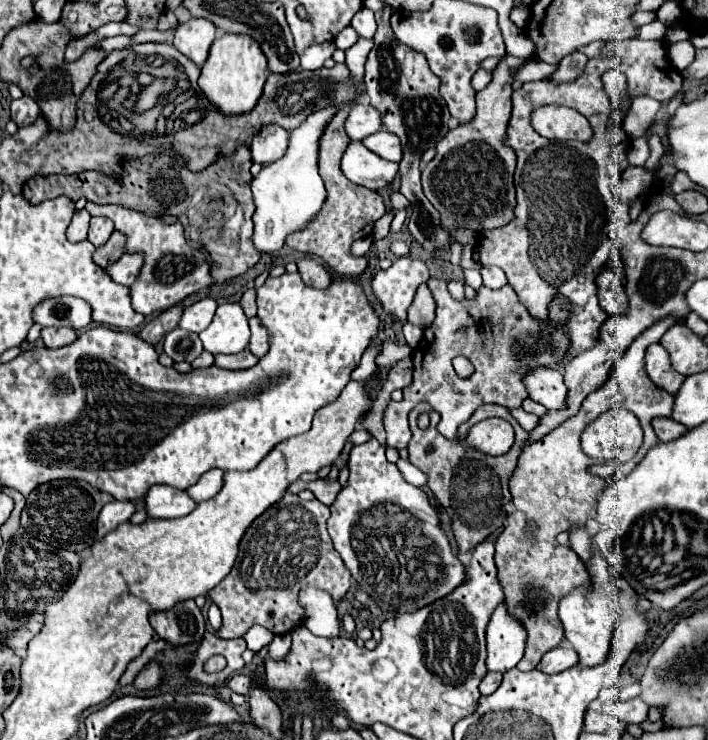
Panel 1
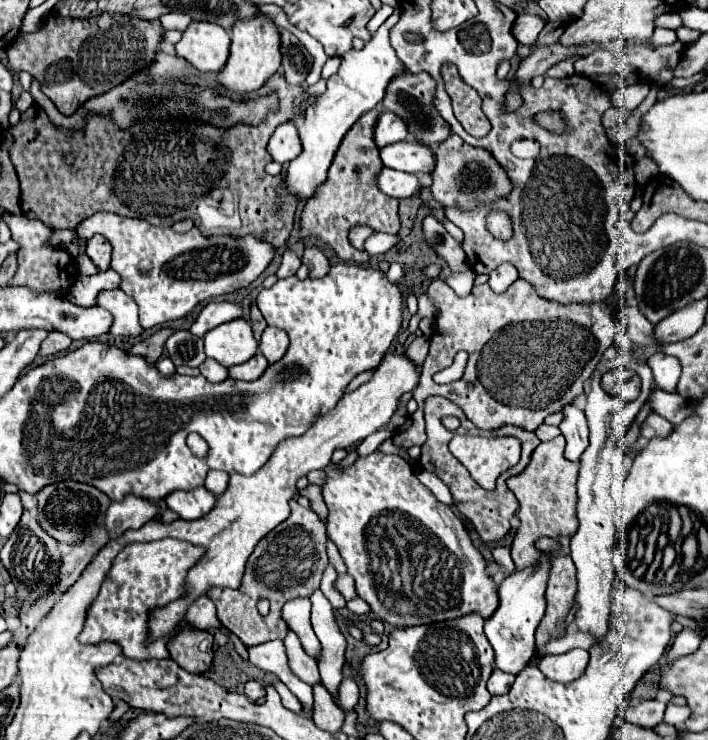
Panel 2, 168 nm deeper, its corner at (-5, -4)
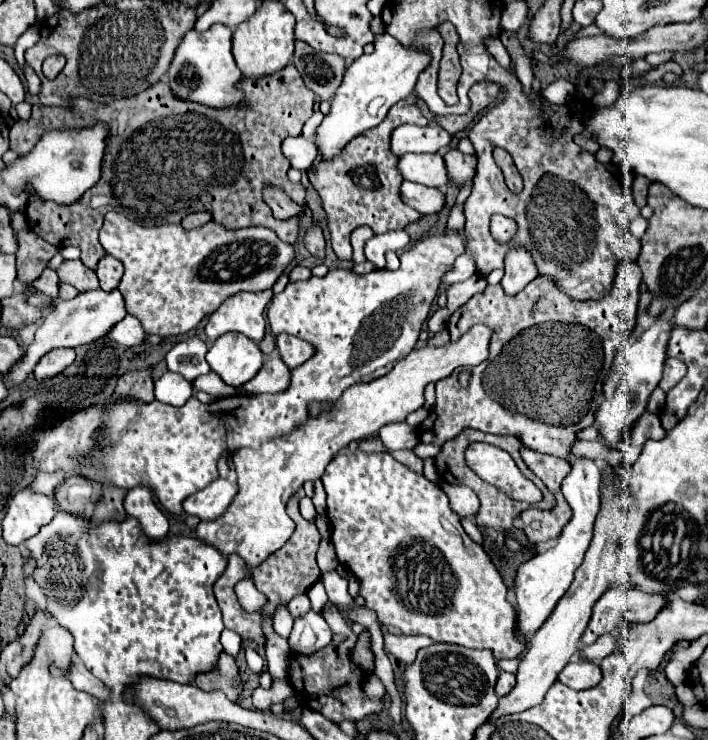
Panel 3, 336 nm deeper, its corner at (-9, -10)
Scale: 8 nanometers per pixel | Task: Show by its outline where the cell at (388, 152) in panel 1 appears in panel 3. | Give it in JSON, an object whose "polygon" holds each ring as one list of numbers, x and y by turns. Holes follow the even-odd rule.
{"polygon":[[408,153,400,157,398,169,406,181,414,181,420,185,444,187,450,183,446,163,440,153,424,153,424,155]]}

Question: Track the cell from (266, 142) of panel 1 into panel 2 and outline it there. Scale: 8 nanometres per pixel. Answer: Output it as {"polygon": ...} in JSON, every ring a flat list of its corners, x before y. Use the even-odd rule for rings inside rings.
{"polygon":[[284,123,284,125,278,125,276,131,272,133,270,141,268,141,268,153,274,161,278,163,288,163,292,161,294,157,300,155,302,151,302,145,300,145,300,139,298,139,298,131,292,123]]}

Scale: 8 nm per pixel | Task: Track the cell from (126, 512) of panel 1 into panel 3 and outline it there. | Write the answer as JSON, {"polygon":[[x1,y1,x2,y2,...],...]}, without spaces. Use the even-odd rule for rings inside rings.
{"polygon":[[140,485,128,491,124,499,124,509,130,517,136,517,150,537,164,537,168,533,168,519,156,507,152,491,148,485]]}

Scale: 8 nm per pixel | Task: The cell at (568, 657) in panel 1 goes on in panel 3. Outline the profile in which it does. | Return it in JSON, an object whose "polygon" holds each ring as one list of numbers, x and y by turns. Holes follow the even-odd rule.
{"polygon":[[582,659,570,661,558,675,560,683,564,683,570,689,576,689,576,691,590,689,590,687,598,685,600,679,602,679,600,667,592,661,582,661]]}

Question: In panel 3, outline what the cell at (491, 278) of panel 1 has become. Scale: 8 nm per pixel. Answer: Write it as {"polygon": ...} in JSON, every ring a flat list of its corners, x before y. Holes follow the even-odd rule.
{"polygon":[[512,247,504,257,504,267,506,267,506,275,502,279,502,289,508,295,516,295,532,279,538,277,536,263,532,263,532,257,528,255,526,247]]}

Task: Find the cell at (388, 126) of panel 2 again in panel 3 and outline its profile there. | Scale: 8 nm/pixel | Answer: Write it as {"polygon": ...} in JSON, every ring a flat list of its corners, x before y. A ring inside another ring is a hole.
{"polygon":[[400,125,392,133,392,153,406,155,406,153,436,153,442,147,448,147,452,135,438,125]]}

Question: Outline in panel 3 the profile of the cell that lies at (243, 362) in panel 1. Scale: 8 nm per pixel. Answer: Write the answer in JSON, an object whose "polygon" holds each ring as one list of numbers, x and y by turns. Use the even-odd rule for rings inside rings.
{"polygon":[[266,359,258,375,244,385,244,389,252,395,258,393,280,393,286,391,290,385,290,369,284,365,282,359]]}

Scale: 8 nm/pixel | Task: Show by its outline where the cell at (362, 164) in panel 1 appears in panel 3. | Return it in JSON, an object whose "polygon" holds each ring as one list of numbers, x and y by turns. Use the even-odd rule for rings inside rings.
{"polygon":[[404,181,400,187,402,193,402,201,410,207,414,207,416,211,420,211,422,215,430,215,430,213,440,213,440,209,444,207,444,193,440,189,434,187,426,187,426,185,418,185,412,181]]}

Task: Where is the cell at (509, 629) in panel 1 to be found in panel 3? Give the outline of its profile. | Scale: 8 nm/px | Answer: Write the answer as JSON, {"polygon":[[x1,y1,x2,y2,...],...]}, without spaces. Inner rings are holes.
{"polygon":[[586,457,572,459,572,471,562,483,562,493,574,511,570,523,564,527,562,535,558,537,558,543,552,549,538,553,534,559,530,559,528,563,524,563,518,569,514,593,516,593,520,639,526,639,530,633,538,631,538,627,548,619,548,615,552,613,556,603,568,591,568,587,574,579,574,571,584,561,584,553,588,551,588,545,592,541,594,521,596,521,596,515,600,509,600,469,596,467,596,463]]}

